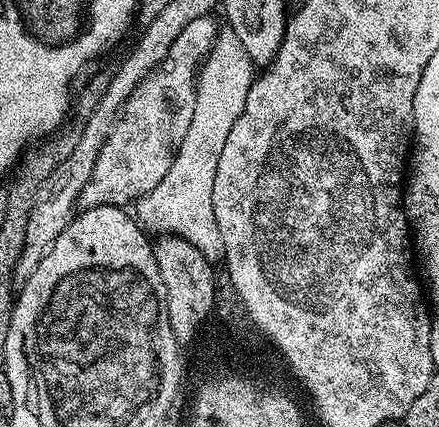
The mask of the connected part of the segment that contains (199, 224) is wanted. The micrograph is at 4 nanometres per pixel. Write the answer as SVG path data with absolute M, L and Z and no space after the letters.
M228 28L218 31L210 55L198 72L196 88L196 109L192 111L192 125L184 144L168 168L168 176L152 188L152 192L143 194L136 203L136 218L147 231L158 230L159 235L175 234L178 238L188 240L214 264L223 257L220 228L216 228L216 216L212 204L212 180L216 180L216 164L220 164L220 151L232 124L244 112L248 92L256 77L254 61L244 52L244 44Z

